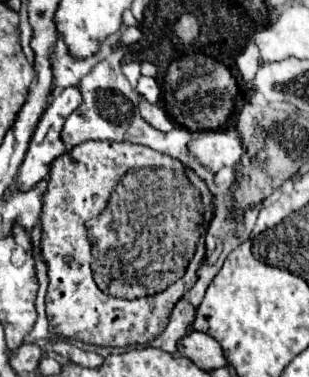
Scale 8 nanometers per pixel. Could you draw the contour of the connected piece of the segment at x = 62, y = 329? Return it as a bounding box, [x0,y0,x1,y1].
[40,141,214,347]

